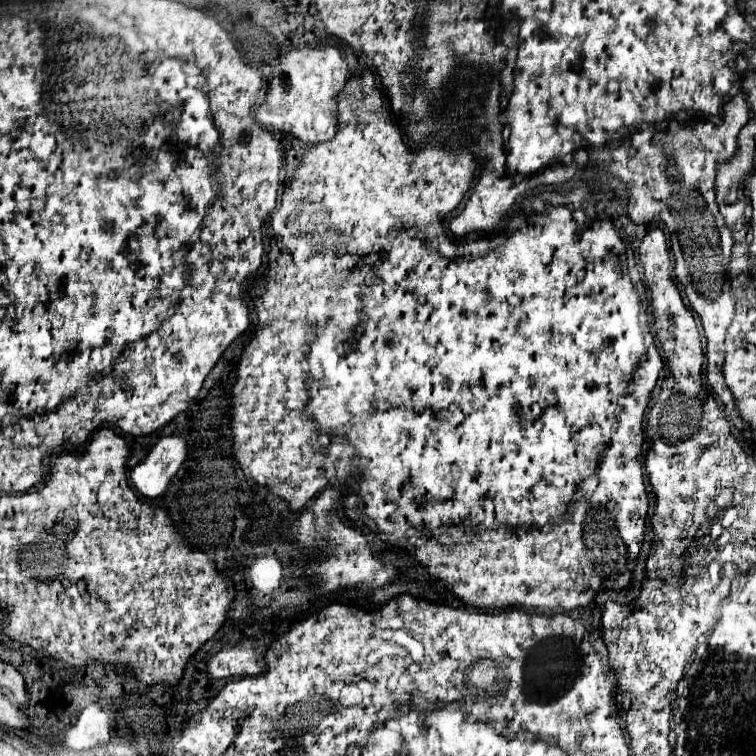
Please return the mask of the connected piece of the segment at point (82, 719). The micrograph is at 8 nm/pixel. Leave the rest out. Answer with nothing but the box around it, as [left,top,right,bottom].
[63,704,109,750]

